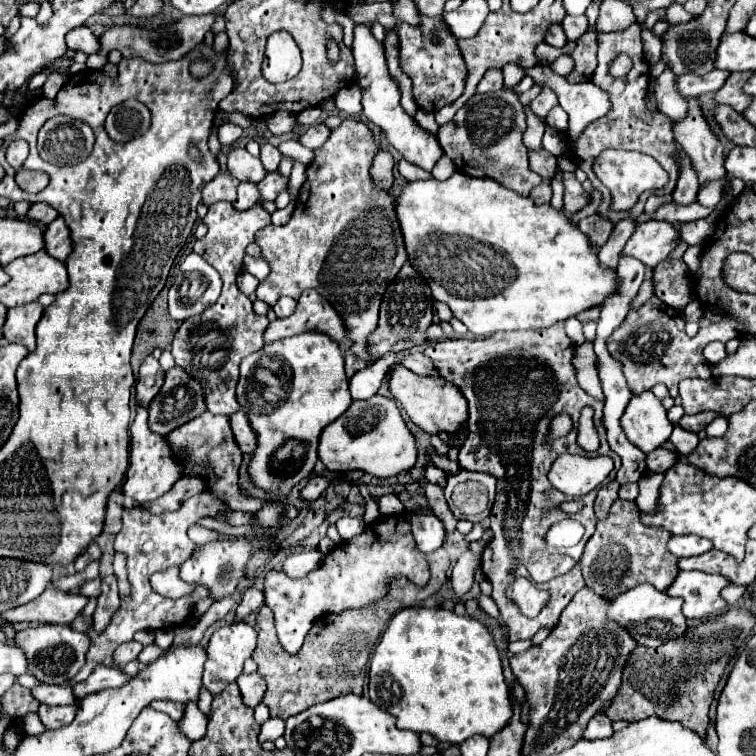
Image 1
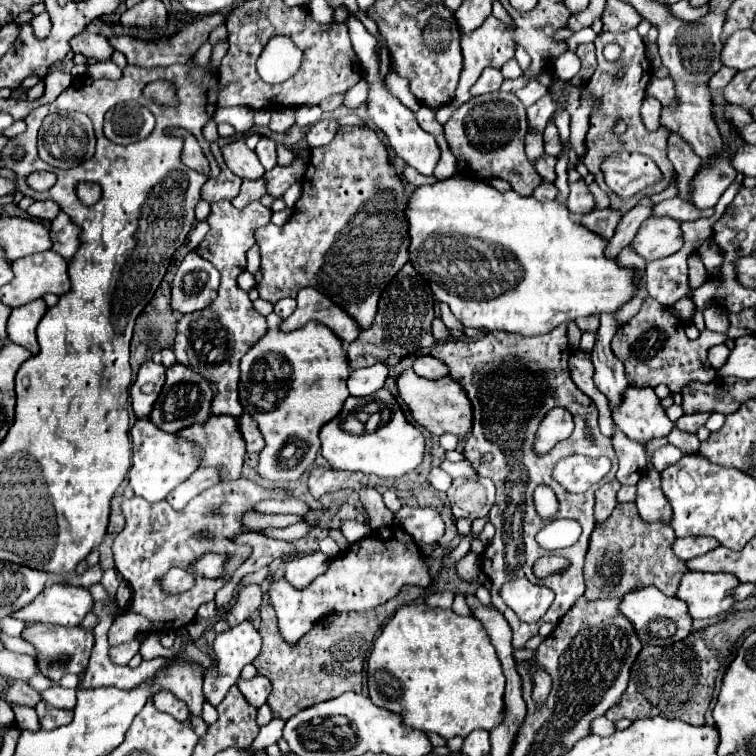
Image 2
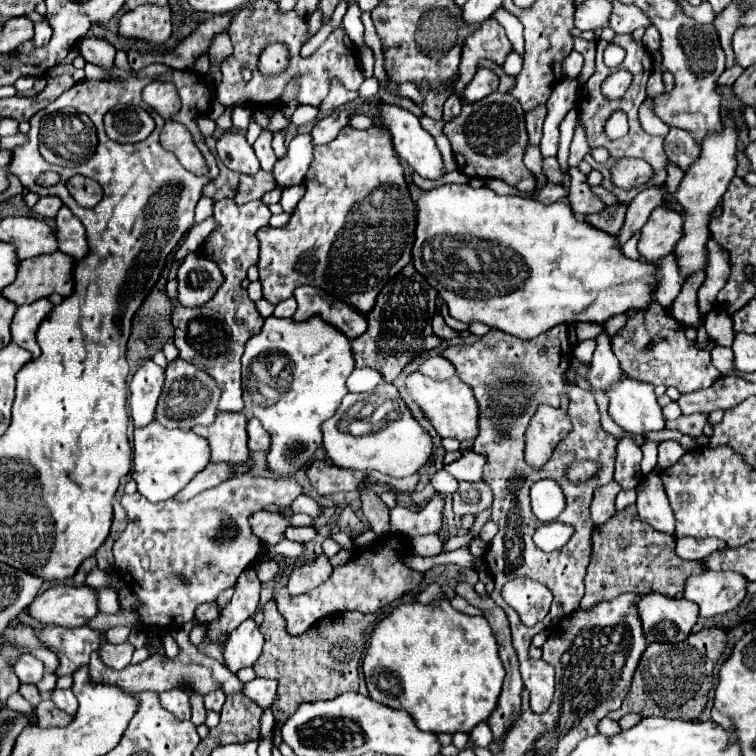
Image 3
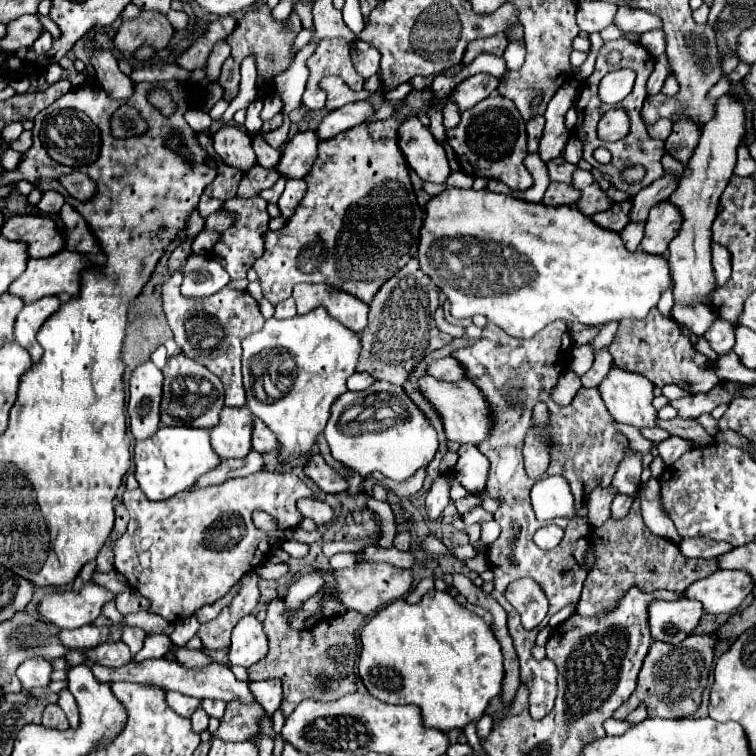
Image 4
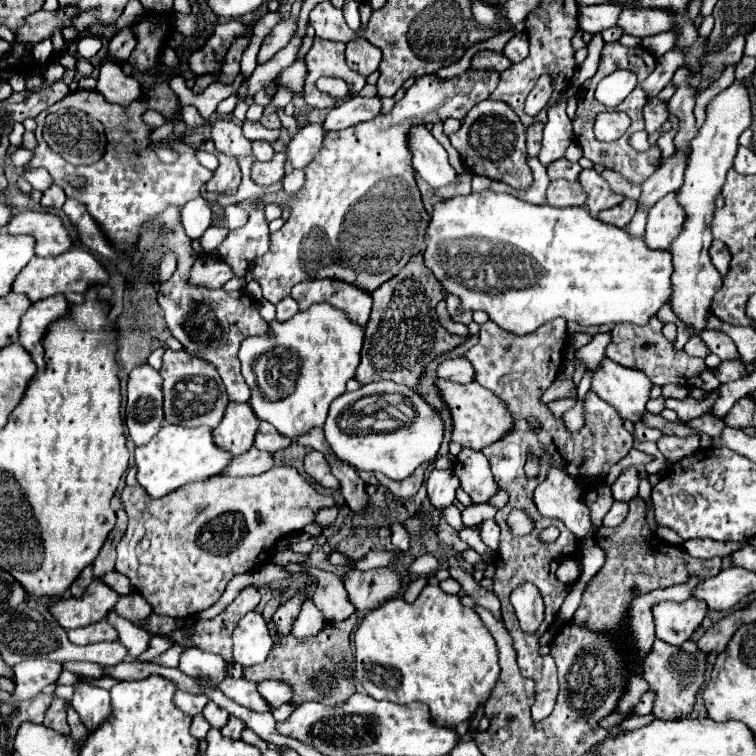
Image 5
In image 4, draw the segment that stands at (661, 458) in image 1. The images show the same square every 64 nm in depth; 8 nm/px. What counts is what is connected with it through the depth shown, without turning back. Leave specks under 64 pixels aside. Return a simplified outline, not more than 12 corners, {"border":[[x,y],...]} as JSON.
{"border":[[670,436],[656,444],[666,466],[692,450],[694,442]]}

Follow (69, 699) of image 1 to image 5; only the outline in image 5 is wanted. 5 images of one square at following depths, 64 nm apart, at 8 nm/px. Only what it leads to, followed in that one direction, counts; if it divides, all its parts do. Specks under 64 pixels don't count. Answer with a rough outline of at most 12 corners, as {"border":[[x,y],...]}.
{"border":[[68,706],[68,724],[72,740],[80,748],[88,738],[86,726]]}

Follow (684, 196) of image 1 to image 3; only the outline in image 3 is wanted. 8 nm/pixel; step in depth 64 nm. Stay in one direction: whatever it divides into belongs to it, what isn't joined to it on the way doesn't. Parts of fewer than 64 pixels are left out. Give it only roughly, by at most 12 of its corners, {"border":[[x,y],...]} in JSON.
{"border":[[670,128],[664,150],[682,170],[700,154],[688,130]]}

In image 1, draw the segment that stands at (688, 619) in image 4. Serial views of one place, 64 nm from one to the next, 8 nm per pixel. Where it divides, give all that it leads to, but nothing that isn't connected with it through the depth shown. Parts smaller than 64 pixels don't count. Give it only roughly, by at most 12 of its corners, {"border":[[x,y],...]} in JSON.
{"border":[[650,584],[612,598],[608,618],[658,648],[688,628],[682,600]]}

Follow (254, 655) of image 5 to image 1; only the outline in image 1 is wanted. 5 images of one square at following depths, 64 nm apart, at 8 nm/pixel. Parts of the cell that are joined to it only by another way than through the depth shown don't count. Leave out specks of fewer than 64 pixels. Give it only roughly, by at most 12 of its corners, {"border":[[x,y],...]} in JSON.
{"border":[[246,622],[212,634],[204,686],[218,696],[256,650]]}

